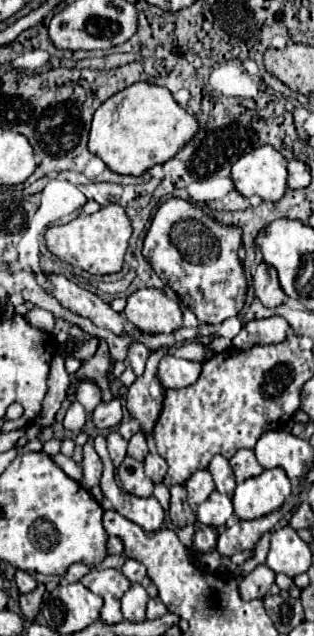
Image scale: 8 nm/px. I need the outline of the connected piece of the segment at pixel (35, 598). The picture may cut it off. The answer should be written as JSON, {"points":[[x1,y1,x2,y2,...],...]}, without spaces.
{"points":[[39,583,31,593,21,595,19,607,21,607,21,611,23,611,23,615,25,615,27,619,35,619,35,617,37,617,39,607,41,607,41,601,43,601,43,593,45,593,45,585]]}

